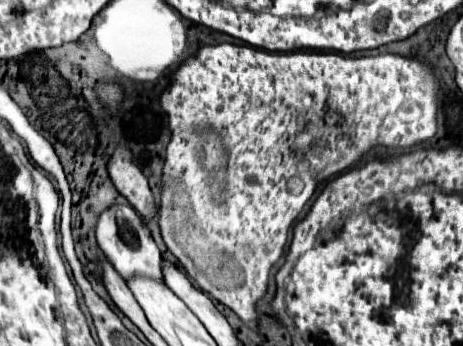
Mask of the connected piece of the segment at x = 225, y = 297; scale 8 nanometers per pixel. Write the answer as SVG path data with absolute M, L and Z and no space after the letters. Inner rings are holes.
M216 44L216 46L204 46L196 52L194 58L186 60L170 78L168 90L160 98L162 108L170 114L170 130L172 140L166 150L166 164L164 164L164 190L162 190L162 204L160 204L160 230L162 238L166 242L166 248L176 256L178 264L186 270L186 274L194 280L194 284L212 296L214 300L222 302L230 310L234 310L250 328L258 328L258 314L256 314L256 302L264 298L266 284L270 278L272 266L282 258L286 236L294 224L294 218L300 214L304 204L312 198L312 192L316 190L320 180L328 180L336 176L338 172L352 168L356 160L370 150L372 146L388 146L388 148L412 148L416 144L422 144L424 140L432 138L436 134L436 112L440 104L440 86L434 78L434 74L428 70L426 64L418 62L416 58L404 58L394 54L380 54L372 58L352 58L342 56L336 52L307 52L297 51L290 54L276 54L266 50L256 50L252 46L236 46L236 44ZM304 96L312 98L312 106L304 108ZM314 122L324 122L326 134L322 156L314 156L314 152L306 144L296 144L298 134L308 134L310 138L318 138L318 126L312 126Z

